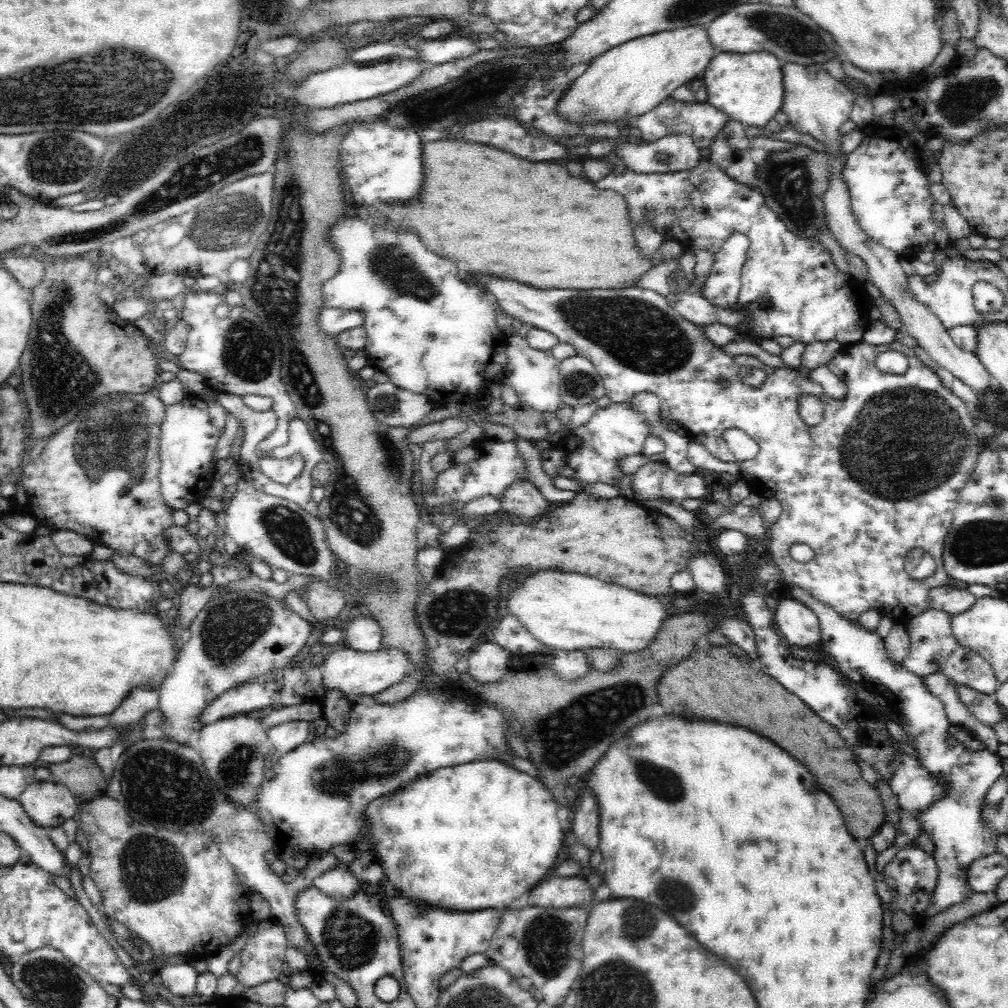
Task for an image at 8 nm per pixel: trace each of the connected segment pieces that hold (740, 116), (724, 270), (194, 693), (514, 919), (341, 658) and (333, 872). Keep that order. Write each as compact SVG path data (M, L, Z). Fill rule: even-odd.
M716 52L702 72L707 103L729 116L732 121L740 122L744 126L764 127L781 110L784 98L781 67L778 58L770 52Z
M736 232L724 242L722 250L714 254L714 264L705 289L700 291L714 306L729 308L737 302L741 285L739 272L748 245L747 236Z
M241 551L240 556L232 556L232 558L230 564L213 565L206 580L198 583L198 587L208 585L215 588L214 594L210 596L208 602L197 614L196 620L192 622L190 638L184 642L180 652L177 652L170 672L163 676L162 682L159 684L158 707L164 715L161 735L176 741L176 743L188 743L189 734L202 728L197 724L197 716L206 703L218 698L224 691L250 684L264 674L284 670L290 662L301 657L310 636L312 636L313 624L278 599L252 589L238 591L228 589L233 582L242 582L242 580L250 578L253 573L252 564L255 561L263 561L263 558L257 558L248 551Z
M520 904L520 910L506 908L484 952L487 962L503 968L510 977L530 978L532 988L540 992L548 1006L562 1006L580 972L583 957L581 938L588 915L586 907L550 908ZM504 936L510 936L518 942L518 948L512 956L504 957L500 954L498 944Z
M345 644L334 647L323 657L318 657L317 662L321 667L322 688L326 695L335 690L347 696L372 696L402 680L409 670L408 661L401 650L378 649L374 652L360 652Z
M346 860L339 861L335 867L330 867L314 879L314 885L320 891L340 899L349 897L359 887L358 884L360 881L351 874L350 863L346 863Z

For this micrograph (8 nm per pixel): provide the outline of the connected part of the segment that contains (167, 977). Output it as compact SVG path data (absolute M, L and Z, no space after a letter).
M190 961L179 964L169 964L158 971L164 979L164 984L174 995L188 996L195 993L199 973Z

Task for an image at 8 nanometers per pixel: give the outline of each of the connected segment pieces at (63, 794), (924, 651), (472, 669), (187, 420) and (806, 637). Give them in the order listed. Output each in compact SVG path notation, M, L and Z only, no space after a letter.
M50 781L29 784L18 801L36 825L52 828L75 818L81 805L66 785Z
M926 609L924 612L909 618L906 622L910 636L910 654L906 656L904 668L914 672L924 672L924 662L936 662L942 671L954 684L975 690L984 696L995 697L999 684L991 664L978 653L962 648L951 630L950 614L939 610Z
M483 640L466 656L468 668L465 676L481 683L496 682L510 672L508 662L511 655L491 640Z
M186 394L182 402L165 407L165 417L161 426L161 465L157 474L160 495L172 510L184 510L188 505L200 502L212 481L215 460L212 458L221 432L212 425L208 417L206 401L200 396Z
M783 598L778 601L771 617L788 644L815 648L820 639L820 626L816 615L809 608L792 598Z

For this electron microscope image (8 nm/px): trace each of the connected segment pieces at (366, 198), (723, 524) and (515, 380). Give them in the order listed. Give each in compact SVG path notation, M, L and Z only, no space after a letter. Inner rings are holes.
M383 120L373 124L354 123L346 132L341 150L341 164L345 180L358 206L383 206L390 200L410 200L418 194L422 182L420 140L414 130L394 130Z
M752 494L750 498L736 505L731 513L716 520L707 519L708 529L736 529L752 539L766 539L768 530L764 527L764 520L759 510L761 502L762 498Z
M519 333L507 337L506 353L508 364L502 376L503 384L514 387L518 393L519 402L526 403L538 412L556 412L562 404L559 395L559 360L552 355L551 350L534 350Z

